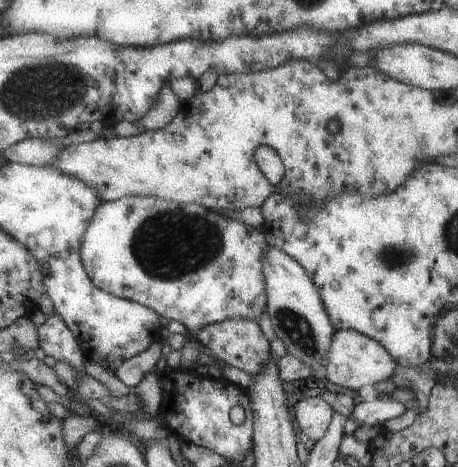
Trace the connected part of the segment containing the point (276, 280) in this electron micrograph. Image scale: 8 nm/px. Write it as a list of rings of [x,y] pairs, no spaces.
[[[272,245],[266,248],[266,256],[262,258],[262,270],[265,272],[265,282],[268,288],[267,310],[276,332],[276,338],[284,342],[288,353],[312,368],[313,376],[326,377],[330,342],[334,340],[337,328],[333,326],[322,304],[317,284],[313,282],[312,276],[297,259],[293,259],[280,248],[274,248]]]

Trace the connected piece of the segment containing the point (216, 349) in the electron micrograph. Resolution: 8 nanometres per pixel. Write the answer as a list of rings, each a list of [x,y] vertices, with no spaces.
[[[229,318],[224,322],[209,324],[198,332],[196,339],[222,362],[254,376],[262,372],[268,358],[273,356],[272,350],[270,350],[271,342],[267,340],[258,322],[244,320],[244,318]]]

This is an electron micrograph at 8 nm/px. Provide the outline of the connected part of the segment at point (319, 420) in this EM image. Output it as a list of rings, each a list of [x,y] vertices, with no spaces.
[[[306,397],[297,402],[294,414],[303,437],[320,441],[329,430],[334,409],[322,397]]]

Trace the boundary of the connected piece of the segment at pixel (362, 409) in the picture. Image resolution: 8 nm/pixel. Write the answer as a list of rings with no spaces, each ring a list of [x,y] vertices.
[[[380,396],[377,400],[354,405],[349,418],[356,422],[358,428],[377,430],[383,427],[384,422],[404,414],[406,410],[403,402],[392,400],[391,396]]]

